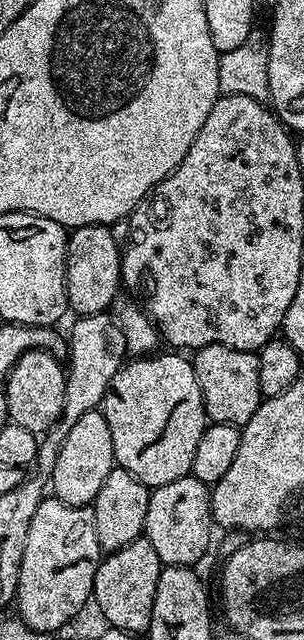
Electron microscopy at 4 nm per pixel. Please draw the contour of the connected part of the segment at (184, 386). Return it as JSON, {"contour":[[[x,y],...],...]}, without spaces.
{"contour":[[[175,350],[160,351],[153,354],[153,362],[145,363],[142,358],[133,358],[133,366],[129,366],[129,370],[123,367],[117,370],[117,374],[113,374],[113,383],[115,383],[115,404],[117,404],[117,396],[125,396],[127,402],[127,392],[137,392],[137,384],[139,384],[139,392],[151,392],[151,386],[157,386],[155,390],[159,392],[177,392],[175,400],[171,398],[171,408],[179,408],[173,410],[173,422],[169,424],[171,430],[183,430],[183,442],[165,442],[165,446],[177,446],[179,450],[185,450],[185,454],[169,454],[167,462],[169,464],[157,464],[157,450],[147,452],[147,448],[135,456],[125,456],[118,467],[123,468],[129,474],[133,474],[133,478],[137,478],[148,490],[152,488],[160,488],[165,486],[165,482],[177,482],[177,478],[191,475],[191,467],[193,466],[193,454],[197,454],[197,442],[201,442],[201,434],[207,428],[209,423],[207,411],[203,405],[201,398],[201,386],[197,386],[197,378],[195,377],[195,365],[190,359],[187,360],[186,355],[180,354]]]}

